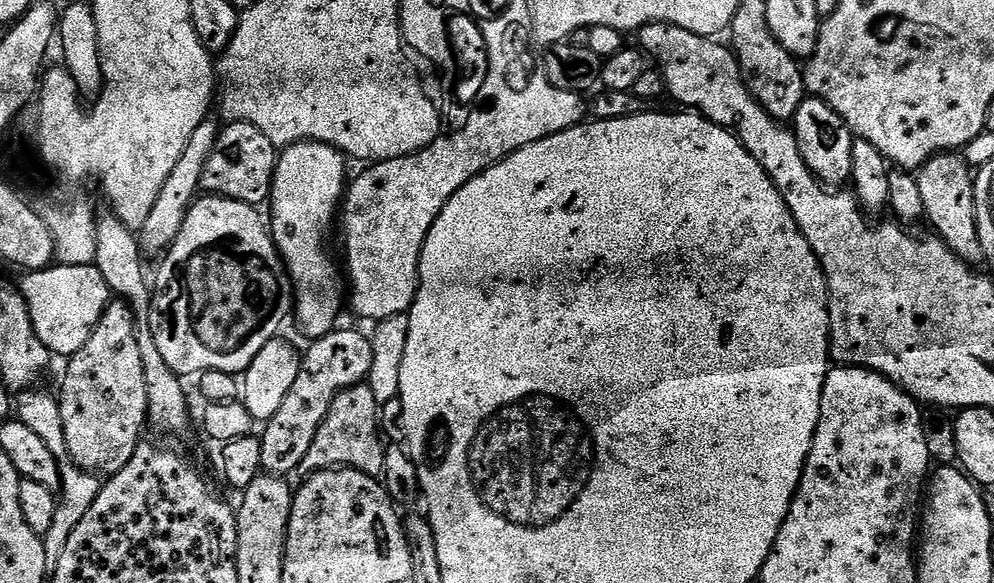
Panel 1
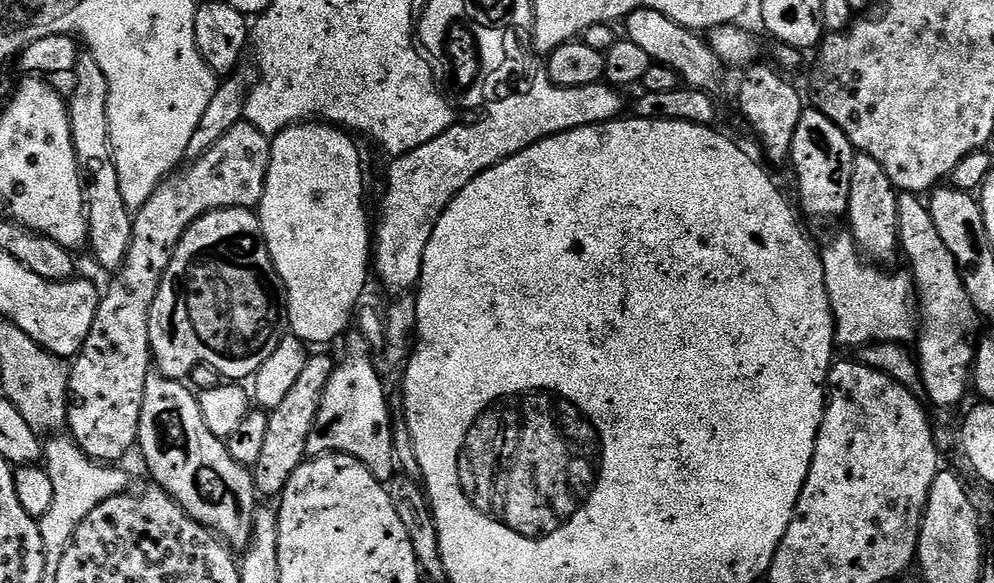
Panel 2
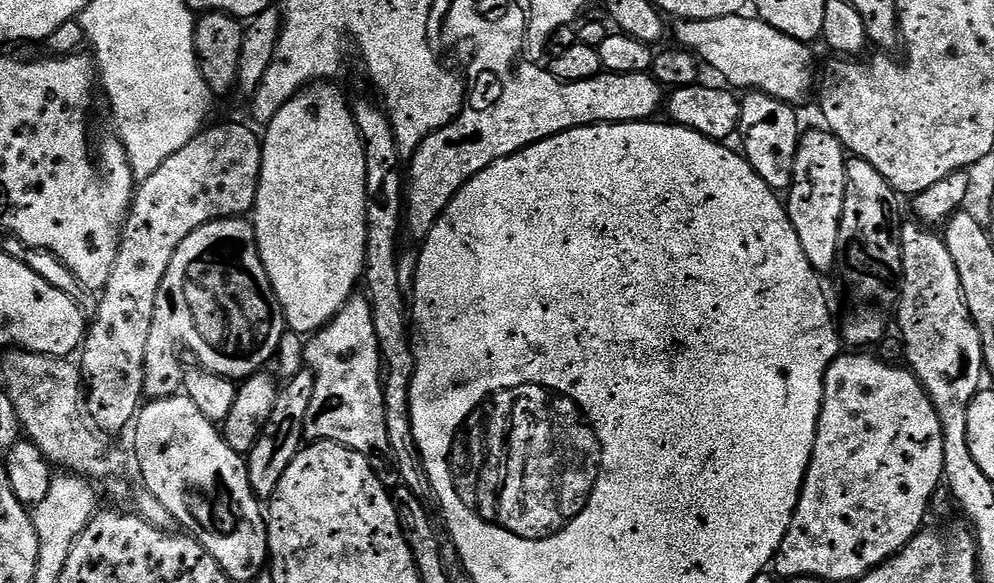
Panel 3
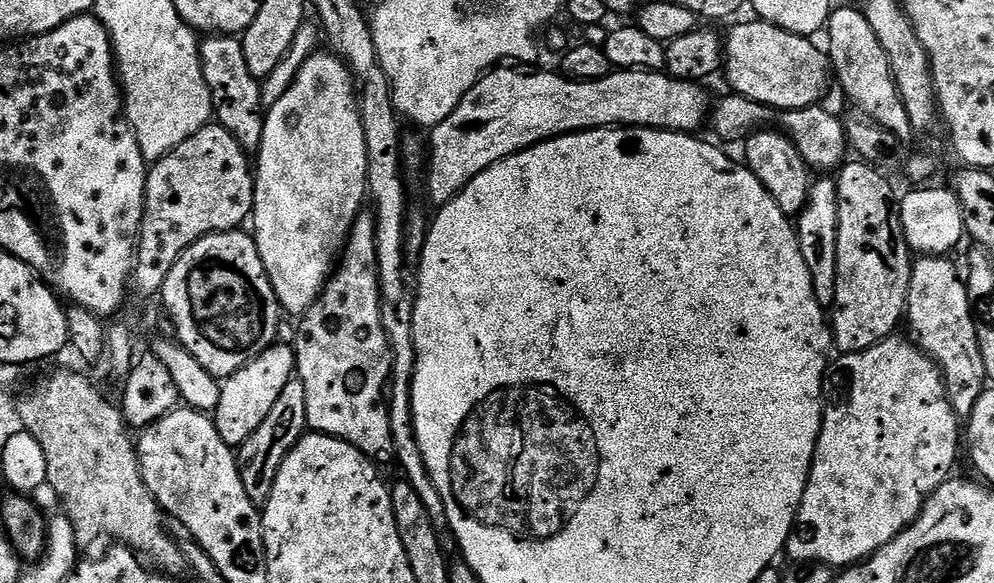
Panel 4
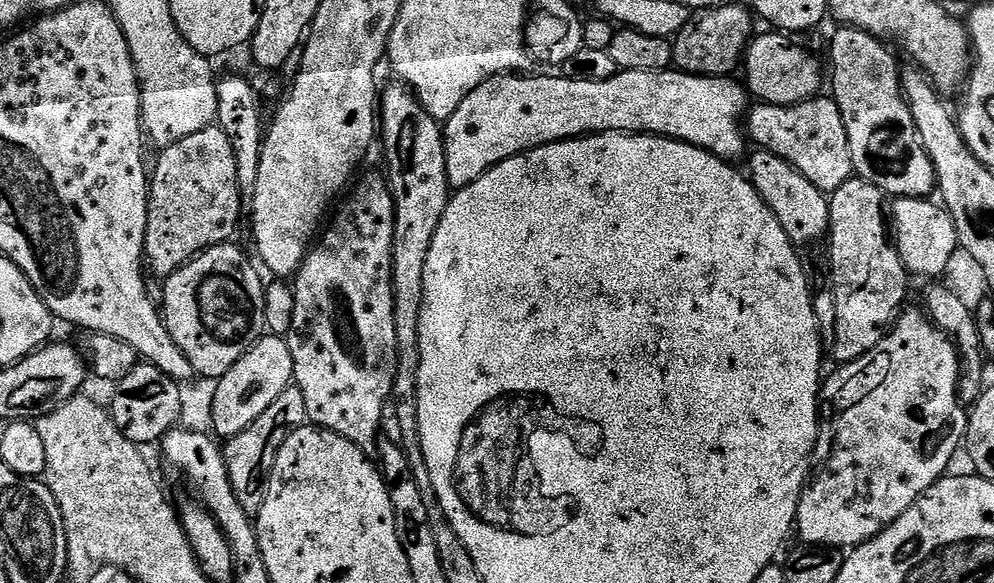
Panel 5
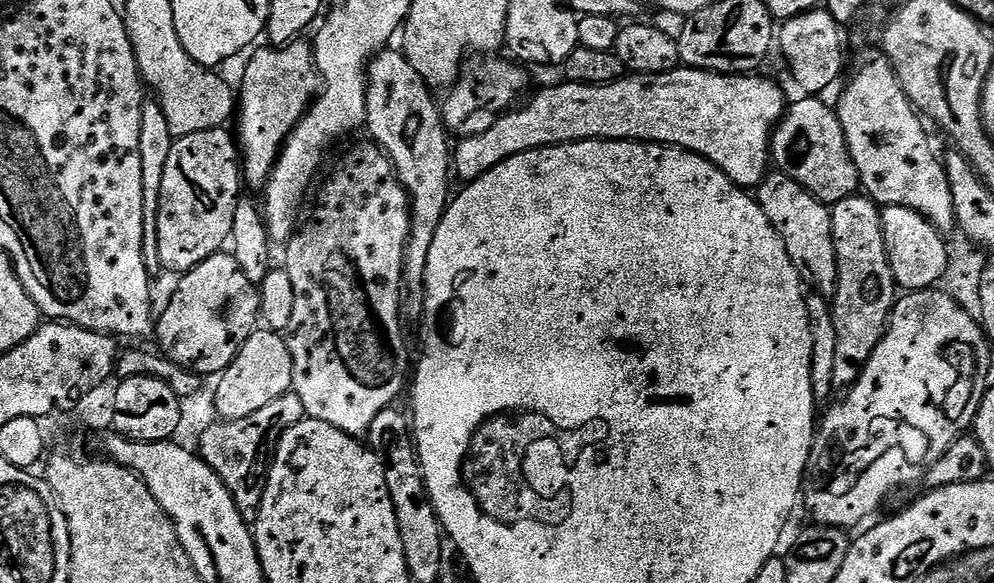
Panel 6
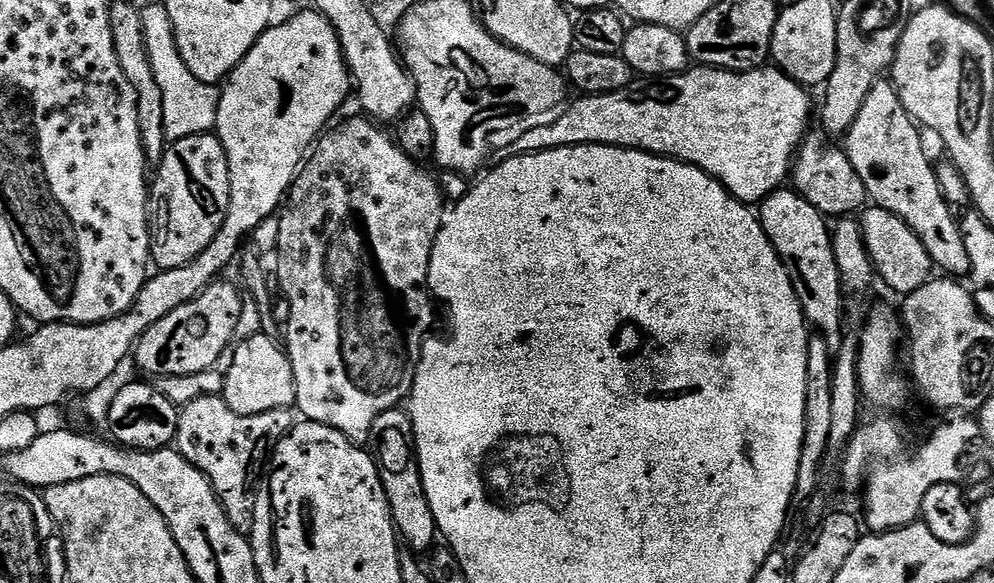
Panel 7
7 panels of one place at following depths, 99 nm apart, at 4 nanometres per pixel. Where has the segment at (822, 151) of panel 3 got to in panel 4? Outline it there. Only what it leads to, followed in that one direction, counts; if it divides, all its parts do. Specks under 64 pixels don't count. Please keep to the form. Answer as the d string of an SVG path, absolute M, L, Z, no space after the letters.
M816 179L811 181L806 206L795 217L794 223L798 250L802 250L806 270L810 270L814 298L818 298L821 306L831 306L836 297L836 275L838 274L838 194L835 179Z

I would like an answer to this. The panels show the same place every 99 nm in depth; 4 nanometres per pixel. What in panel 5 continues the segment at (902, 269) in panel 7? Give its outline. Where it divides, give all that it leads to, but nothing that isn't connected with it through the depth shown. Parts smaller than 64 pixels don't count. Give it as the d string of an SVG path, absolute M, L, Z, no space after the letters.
M919 196L896 198L890 204L890 223L894 233L896 249L902 258L905 268L913 277L943 277L950 263L950 258L958 248L956 227L950 218L947 208L939 203Z

